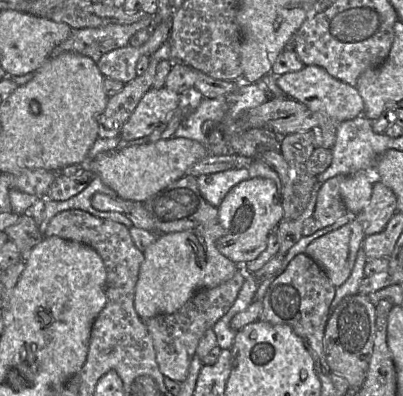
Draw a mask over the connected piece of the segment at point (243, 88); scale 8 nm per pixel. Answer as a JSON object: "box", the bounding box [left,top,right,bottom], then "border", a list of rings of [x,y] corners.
{"box":[174,77,271,156],"border":[[[244,77],[240,80],[236,80],[236,89],[227,95],[223,95],[217,98],[205,98],[200,92],[195,89],[191,89],[191,92],[183,93],[181,95],[180,103],[178,106],[189,105],[192,108],[192,112],[189,113],[187,118],[183,119],[178,128],[175,131],[174,137],[187,138],[195,140],[201,143],[209,152],[210,155],[222,156],[233,155],[234,151],[226,143],[223,131],[221,132],[223,140],[219,143],[210,143],[209,137],[202,132],[202,125],[205,121],[212,121],[214,127],[221,125],[222,127],[228,127],[229,124],[235,123],[237,119],[241,118],[241,114],[245,111],[257,107],[271,98],[270,92],[262,79],[258,82],[247,82]]]}

